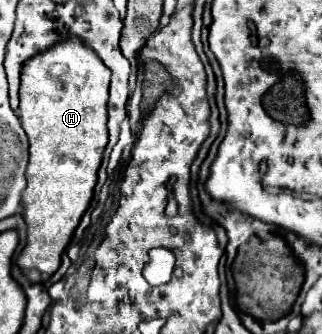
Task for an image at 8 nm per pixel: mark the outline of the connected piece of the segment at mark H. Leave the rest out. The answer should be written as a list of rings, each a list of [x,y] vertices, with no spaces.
[[[64,39],[64,41],[56,43],[56,47],[52,47],[52,51],[44,51],[44,55],[36,55],[36,59],[30,59],[24,65],[24,75],[22,75],[22,83],[20,83],[20,121],[22,121],[22,127],[24,127],[26,135],[28,135],[28,139],[30,139],[30,161],[28,161],[28,169],[26,169],[28,185],[26,185],[24,193],[22,193],[22,207],[24,207],[22,217],[24,217],[26,225],[28,225],[28,243],[26,243],[26,249],[22,249],[22,253],[16,259],[16,265],[22,271],[38,269],[44,277],[50,277],[60,267],[60,257],[62,257],[64,249],[68,247],[68,243],[72,239],[72,233],[78,227],[84,211],[90,205],[92,191],[94,191],[94,185],[96,185],[96,179],[98,179],[98,167],[102,163],[102,153],[104,153],[104,147],[108,143],[108,129],[106,129],[106,123],[104,123],[104,107],[108,103],[108,83],[110,83],[108,67],[104,67],[100,63],[100,59],[96,59],[96,55],[92,55],[92,51],[88,51],[76,39]]]

